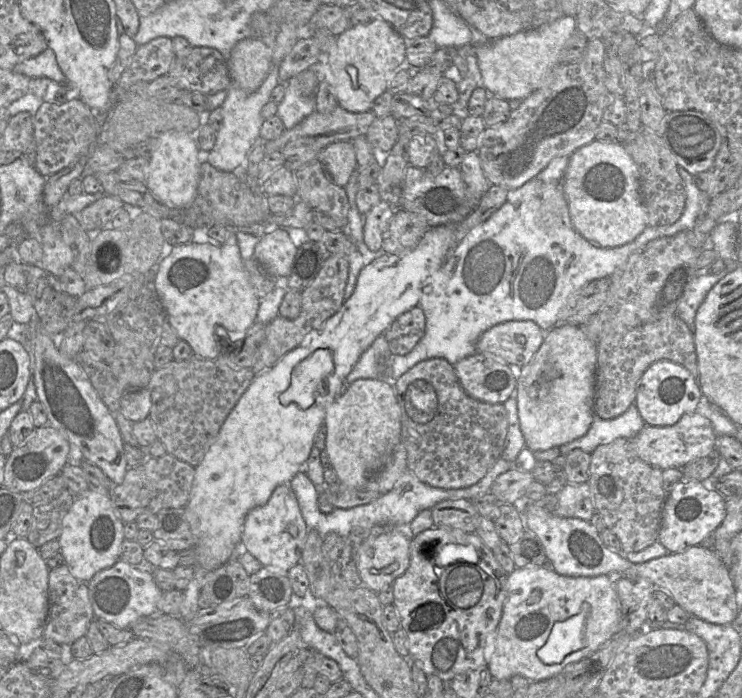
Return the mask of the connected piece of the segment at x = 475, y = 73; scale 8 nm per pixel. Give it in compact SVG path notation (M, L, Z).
M467 44L459 48L448 48L452 51L451 67L444 74L450 77L458 87L459 97L453 105L454 113L462 120L469 115L469 101L479 75L476 45Z

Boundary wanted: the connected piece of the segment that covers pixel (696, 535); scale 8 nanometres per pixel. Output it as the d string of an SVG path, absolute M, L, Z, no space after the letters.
M684 477L667 495L662 511L660 543L670 552L679 553L701 544L711 536L726 515L726 503L722 495L714 489L710 478L704 482L686 481Z

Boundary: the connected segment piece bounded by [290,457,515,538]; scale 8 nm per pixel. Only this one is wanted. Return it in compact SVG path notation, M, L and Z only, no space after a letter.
M500 457L489 469L485 476L474 485L457 489L445 489L430 486L420 481L413 472L406 470L398 479L394 487L374 501L351 508L335 508L331 513L325 514L318 506L318 489L308 478L305 468L299 471L290 481L291 488L298 501L302 516L308 529L317 531L325 537L334 532L345 538L350 533L364 533L379 525L408 526L412 520L425 509L432 509L437 503L444 500L472 499L484 495L498 476L511 469L515 462Z

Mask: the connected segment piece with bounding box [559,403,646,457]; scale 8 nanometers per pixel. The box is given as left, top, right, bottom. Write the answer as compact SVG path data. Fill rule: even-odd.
M636 404L614 419L602 419L595 416L589 431L581 438L559 447L560 454L567 455L574 449L589 454L600 445L609 444L618 438L634 438L646 426Z

